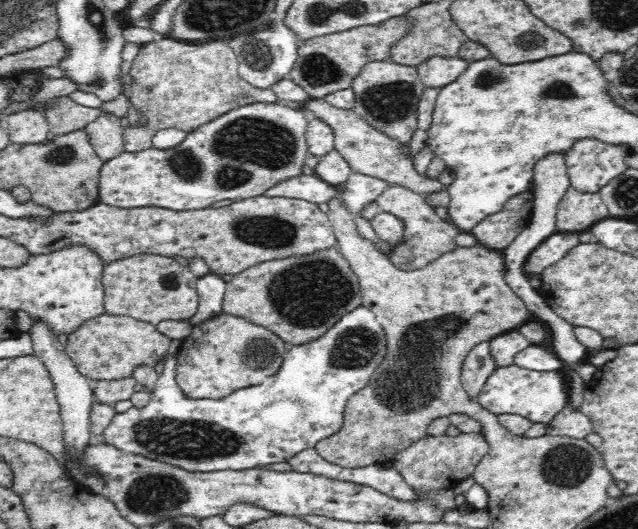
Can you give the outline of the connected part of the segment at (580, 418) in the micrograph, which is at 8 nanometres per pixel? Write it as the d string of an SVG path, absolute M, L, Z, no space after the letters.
M567 405L548 424L546 434L551 436L567 436L572 439L585 439L593 433L592 422L582 413L575 411Z

